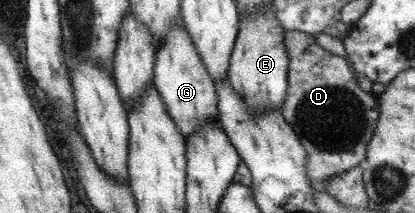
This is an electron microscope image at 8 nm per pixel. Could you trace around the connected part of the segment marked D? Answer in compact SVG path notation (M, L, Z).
M285 31L284 36L284 47L286 48L289 57L289 68L287 73L287 96L285 97L285 104L282 107L281 114L283 118L288 122L288 125L292 126L294 133L299 137L300 143L305 147L307 153L307 174L311 181L311 186L315 192L326 191L327 179L333 177L333 175L340 175L357 165L364 163L367 158L368 141L372 139L372 133L374 133L374 127L376 127L380 111L378 111L378 98L373 92L366 92L360 88L357 82L357 75L351 64L346 58L331 54L329 51L324 50L318 42L316 42L316 36L310 35L309 33L302 33L300 31Z

